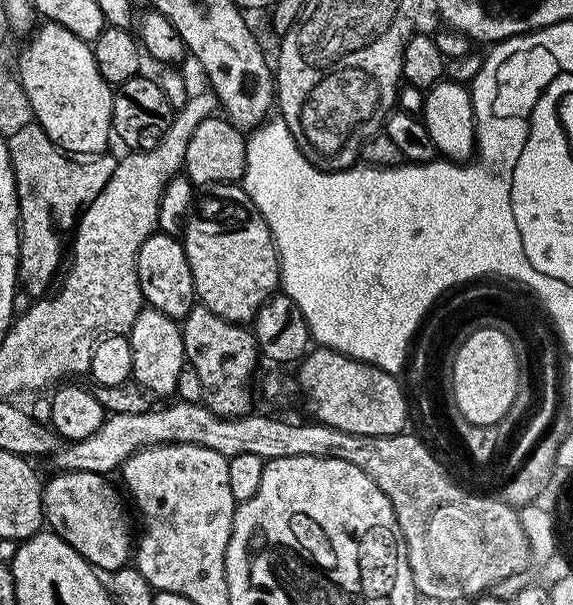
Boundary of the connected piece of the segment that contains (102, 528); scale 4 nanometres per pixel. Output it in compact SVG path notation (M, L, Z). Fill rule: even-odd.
M60 471L55 475L57 477L52 477L49 481L47 478L44 485L47 528L70 543L70 547L74 547L78 555L85 557L93 569L115 570L127 566L134 557L134 529L132 533L121 490L116 490L108 482L111 480L102 473Z

